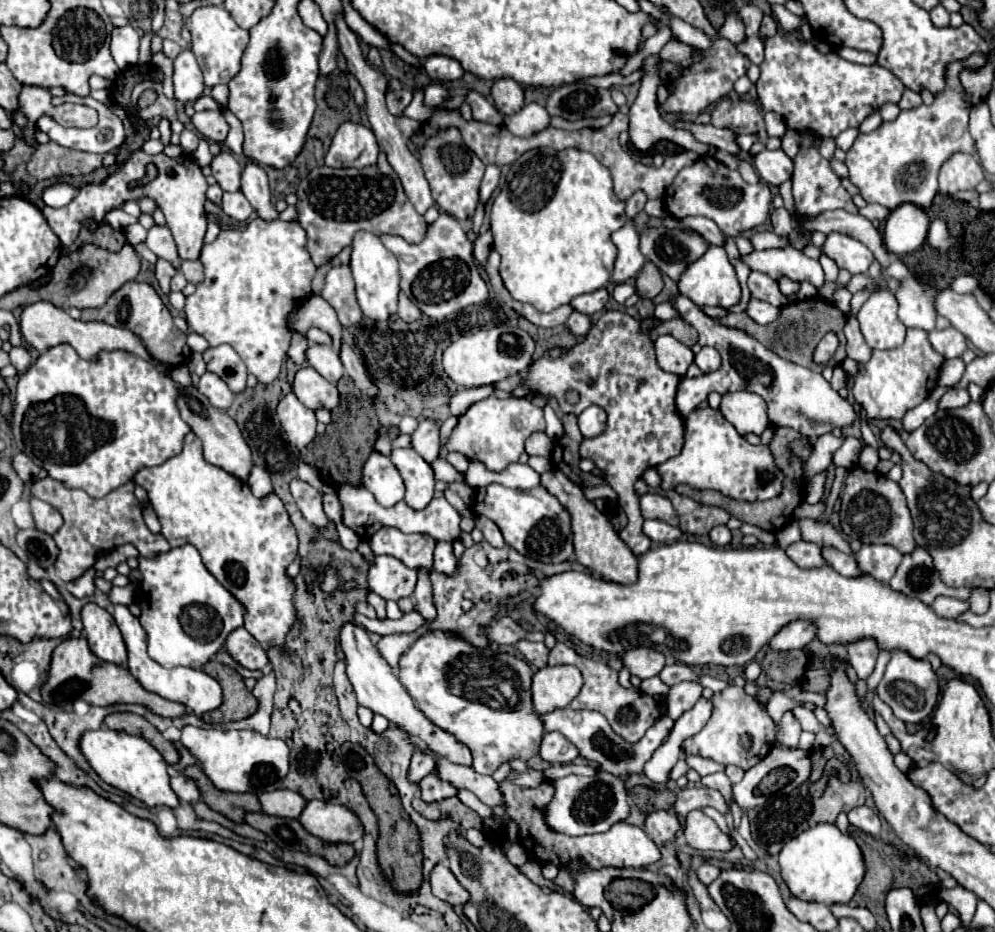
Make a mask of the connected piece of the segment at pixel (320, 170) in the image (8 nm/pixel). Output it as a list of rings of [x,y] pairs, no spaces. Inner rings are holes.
[[[379,154],[379,160],[375,166],[367,166],[363,170],[357,168],[329,168],[329,166],[317,166],[313,168],[297,186],[297,212],[299,218],[297,222],[305,228],[307,232],[307,252],[313,260],[315,266],[323,266],[327,264],[331,258],[335,258],[345,246],[351,246],[351,240],[355,236],[355,232],[359,230],[367,230],[373,232],[377,236],[383,234],[395,234],[401,236],[403,240],[411,242],[411,244],[419,244],[425,234],[427,234],[427,222],[423,220],[423,216],[411,206],[409,198],[403,192],[401,180],[395,174],[395,170],[389,166],[385,154]]]

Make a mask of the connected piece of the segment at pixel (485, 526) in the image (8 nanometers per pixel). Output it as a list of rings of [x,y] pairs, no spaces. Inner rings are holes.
[[[475,516],[475,526],[483,532],[485,540],[495,546],[495,548],[503,548],[505,542],[503,542],[503,536],[499,532],[499,528],[495,526],[495,522],[491,522],[489,518],[483,518],[483,516]]]

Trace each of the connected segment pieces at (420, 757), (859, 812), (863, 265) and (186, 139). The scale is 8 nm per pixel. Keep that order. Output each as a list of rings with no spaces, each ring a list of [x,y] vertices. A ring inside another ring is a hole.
[[[417,752],[417,754],[411,756],[409,774],[407,774],[409,782],[417,784],[417,782],[421,782],[421,778],[425,778],[425,776],[431,774],[431,772],[433,772],[433,760],[431,760],[429,754],[421,754],[421,752]]]
[[[857,806],[853,808],[851,812],[847,812],[847,818],[849,818],[849,824],[871,834],[871,836],[879,836],[881,832],[881,820],[877,816],[877,812],[873,812],[869,806]]]
[[[827,234],[823,254],[851,274],[865,274],[875,258],[867,246],[847,234]]]
[[[185,129],[180,136],[180,145],[185,153],[192,154],[196,150],[199,140],[199,137],[194,132]]]

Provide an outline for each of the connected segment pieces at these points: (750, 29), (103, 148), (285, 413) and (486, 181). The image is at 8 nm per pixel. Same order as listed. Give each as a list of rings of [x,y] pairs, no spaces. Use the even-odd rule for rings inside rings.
[[[745,4],[741,8],[741,18],[745,22],[745,30],[747,30],[747,38],[753,38],[757,36],[759,32],[759,26],[761,26],[761,18],[763,18],[763,12],[755,6],[755,4]]]
[[[65,94],[65,96],[53,98],[55,106],[65,104],[65,102],[79,102],[79,104],[95,108],[99,114],[99,122],[93,128],[79,130],[79,128],[63,128],[55,120],[51,120],[49,116],[41,116],[37,120],[37,128],[41,132],[45,132],[53,142],[57,142],[65,148],[91,152],[91,154],[107,154],[107,152],[111,152],[123,144],[123,140],[125,140],[123,124],[105,104],[93,100],[91,96],[79,98],[73,94]]]
[[[287,394],[277,406],[277,418],[287,434],[291,446],[305,448],[315,438],[315,412],[305,408],[295,394]]]
[[[487,166],[487,170],[485,170],[485,176],[483,176],[483,180],[481,180],[481,188],[479,188],[479,204],[485,204],[489,198],[491,198],[491,194],[493,194],[493,190],[497,188],[497,184],[499,184],[499,168],[497,166]]]

